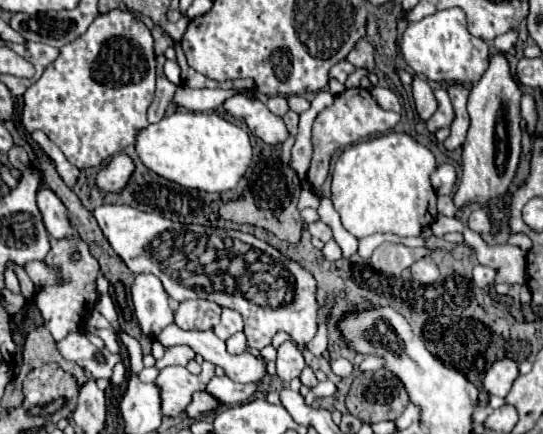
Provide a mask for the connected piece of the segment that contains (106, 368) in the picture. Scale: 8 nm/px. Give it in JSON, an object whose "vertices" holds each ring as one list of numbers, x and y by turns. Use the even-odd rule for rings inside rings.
{"vertices":[[81,331,65,337,57,343,57,347,67,361,75,361,85,369,85,373,95,379,111,379,113,367,121,361,119,353,97,349]]}

